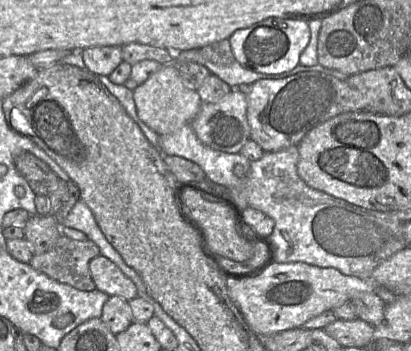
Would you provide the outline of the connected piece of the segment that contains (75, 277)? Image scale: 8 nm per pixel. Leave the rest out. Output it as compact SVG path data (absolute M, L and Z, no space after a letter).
M61 234L53 247L43 254L34 254L30 265L50 278L81 291L93 291L90 261L100 255L92 240L78 241Z

